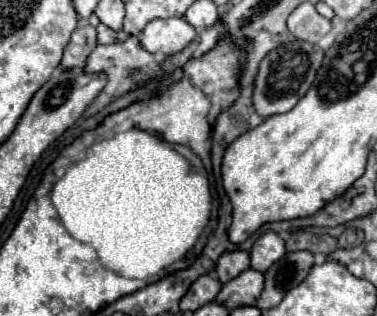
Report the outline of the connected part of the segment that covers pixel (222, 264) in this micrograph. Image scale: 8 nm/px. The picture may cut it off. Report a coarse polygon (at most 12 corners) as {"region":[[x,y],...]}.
{"region":[[227,251],[217,261],[221,283],[249,269],[249,253]]}

